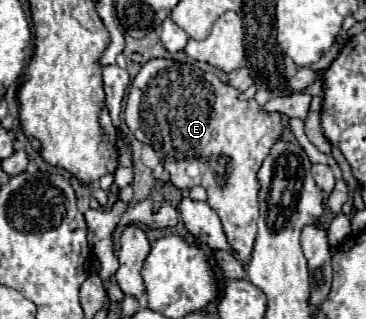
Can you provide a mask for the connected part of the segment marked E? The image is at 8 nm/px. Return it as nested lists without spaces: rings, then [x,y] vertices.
[[[151,59],[141,67],[141,71],[131,83],[125,105],[125,123],[139,141],[149,141],[159,155],[163,153],[163,167],[169,171],[171,183],[179,191],[193,189],[197,185],[207,191],[209,207],[219,215],[225,235],[237,251],[235,257],[247,263],[249,251],[253,251],[253,239],[257,235],[259,217],[261,183],[257,179],[257,171],[263,159],[267,157],[271,145],[283,135],[285,121],[281,113],[263,113],[253,99],[245,101],[239,97],[239,89],[231,87],[227,81],[219,79],[217,73],[203,69],[201,65],[173,59]]]

